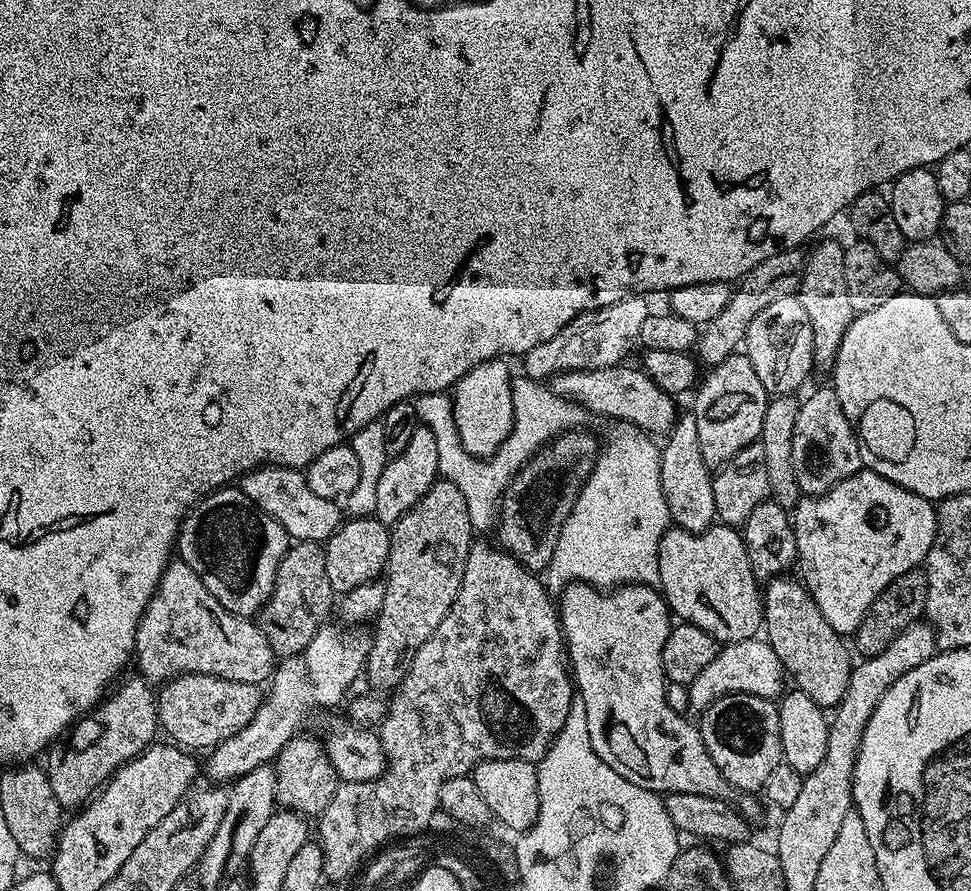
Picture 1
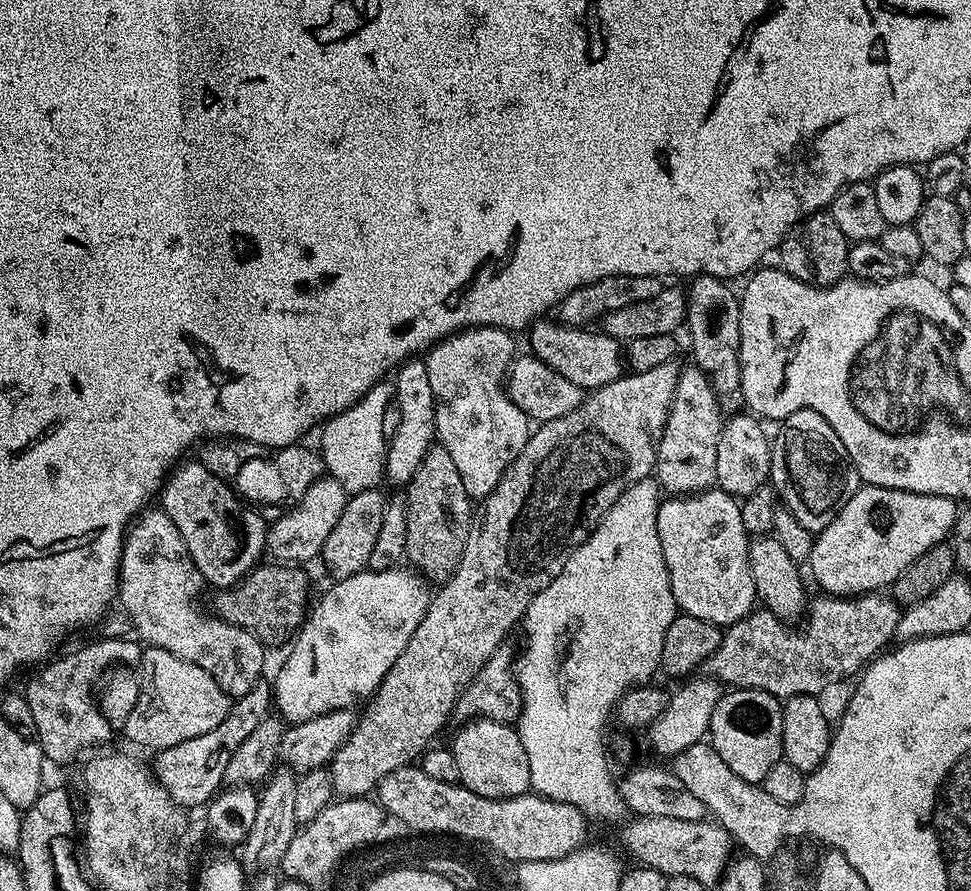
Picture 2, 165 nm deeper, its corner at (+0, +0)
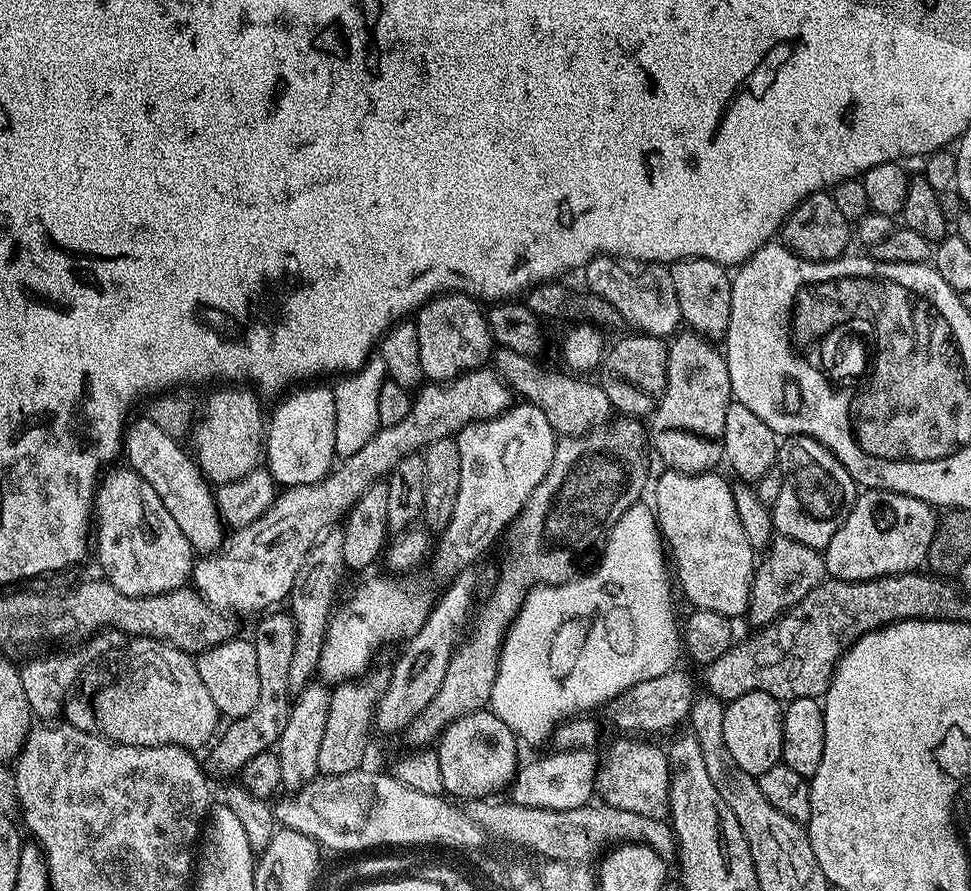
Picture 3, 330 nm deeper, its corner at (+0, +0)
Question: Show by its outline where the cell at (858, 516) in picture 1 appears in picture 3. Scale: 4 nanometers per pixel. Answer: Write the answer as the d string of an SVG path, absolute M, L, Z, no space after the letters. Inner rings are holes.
M864 490L852 501L840 529L830 538L827 548L823 549L824 567L833 580L873 580L879 576L897 576L900 572L917 571L927 561L930 542L938 516L933 505L922 502L913 496L885 492L883 490Z

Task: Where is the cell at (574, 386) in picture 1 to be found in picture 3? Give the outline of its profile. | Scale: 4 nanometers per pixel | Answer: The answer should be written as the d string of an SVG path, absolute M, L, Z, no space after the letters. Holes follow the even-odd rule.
M488 366L476 368L472 372L463 372L461 376L455 376L453 380L425 383L415 393L410 414L406 414L402 422L389 428L381 427L357 453L343 457L338 467L318 482L284 488L257 520L247 524L245 528L235 529L221 547L201 555L195 561L190 573L191 583L212 607L227 610L232 614L237 614L236 612L260 614L279 605L276 604L279 600L287 601L292 595L292 583L298 574L298 566L302 566L302 558L306 558L310 546L315 544L329 528L343 521L348 511L354 506L354 502L362 498L362 494L371 484L387 477L403 456L420 452L438 438L455 437L465 426L475 424L477 420L489 420L499 416L501 412L507 412L513 403L512 389L501 380L495 370Z

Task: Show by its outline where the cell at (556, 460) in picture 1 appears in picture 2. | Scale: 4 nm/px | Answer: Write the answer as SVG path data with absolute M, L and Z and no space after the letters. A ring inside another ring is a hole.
M675 359L662 362L662 366L654 366L654 370L646 370L645 372L632 372L619 376L614 382L610 382L606 386L589 391L584 397L583 403L579 404L570 414L566 414L562 418L554 418L553 420L545 420L539 425L540 428L529 435L528 441L524 449L518 454L518 458L514 458L514 462L504 471L504 477L498 482L498 486L491 492L489 496L483 497L481 506L478 508L478 515L475 517L472 529L468 531L468 541L464 547L464 553L460 559L460 565L456 571L452 573L450 579L443 581L439 585L440 588L435 589L434 595L429 599L428 609L424 611L422 622L418 626L418 630L414 630L414 634L410 638L410 642L406 642L406 650L402 650L402 654L398 654L398 662L394 662L392 669L386 674L386 678L381 682L380 687L376 689L371 697L368 709L356 721L356 729L350 734L348 741L344 743L335 756L330 761L330 771L332 774L332 790L333 793L339 794L344 798L363 798L375 789L382 778L386 778L386 774L390 774L399 768L409 767L413 762L419 761L423 757L426 749L433 743L432 740L444 728L444 723L456 712L456 701L460 699L460 693L464 687L473 680L478 674L478 670L482 670L482 666L491 658L494 653L500 651L504 640L512 632L512 627L519 625L524 619L524 615L528 612L530 602L534 602L534 598L538 594L542 594L542 590L546 590L546 586L550 586L550 582L554 582L558 578L558 574L562 574L562 566L566 566L566 562L570 558L570 554L582 542L588 540L588 535L596 529L602 522L602 518L610 510L610 506L614 506L614 502L618 502L620 495L629 488L631 484L636 484L639 480L649 479L653 475L656 467L656 444L654 443L654 432L648 429L648 420L653 416L665 415L672 405L672 399L675 398L675 391L678 390L678 380L682 371L681 365L676 365Z

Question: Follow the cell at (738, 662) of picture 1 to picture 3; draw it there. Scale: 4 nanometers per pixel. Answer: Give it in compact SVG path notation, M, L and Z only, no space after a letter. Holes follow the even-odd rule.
M575 748L569 752L549 751L541 760L532 760L517 771L510 785L511 803L545 808L546 810L568 810L579 808L582 803L580 792L592 792L596 783L598 756L595 751Z

